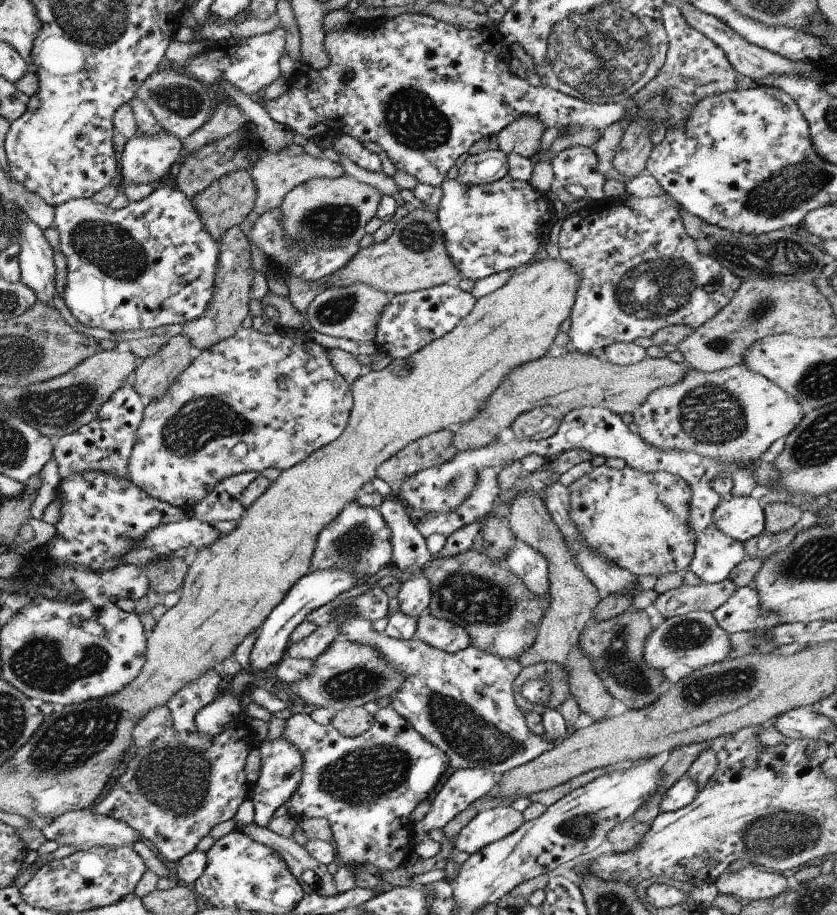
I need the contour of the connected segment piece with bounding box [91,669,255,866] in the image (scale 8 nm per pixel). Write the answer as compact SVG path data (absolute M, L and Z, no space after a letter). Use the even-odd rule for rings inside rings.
M213 669L187 682L181 690L177 690L164 704L171 714L171 726L165 728L165 732L151 744L137 748L134 754L130 752L125 761L127 766L123 774L117 776L111 788L103 794L103 798L91 806L91 812L120 820L135 830L142 839L149 840L157 849L159 858L169 866L195 850L197 842L207 836L215 824L229 818L233 819L237 806L246 798L248 784L243 765L245 756L254 747L255 740L249 724L237 719L231 720L217 736L199 734L193 724L196 712L211 704L215 696L220 694L224 679L219 669Z

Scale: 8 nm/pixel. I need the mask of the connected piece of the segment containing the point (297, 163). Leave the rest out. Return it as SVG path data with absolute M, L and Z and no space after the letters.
M261 151L257 160L248 167L249 176L255 186L254 212L263 214L267 210L273 210L281 204L283 197L298 184L303 184L312 178L337 178L344 174L341 165L324 158L315 158L315 156L297 154L289 156L285 152L271 154L268 151Z

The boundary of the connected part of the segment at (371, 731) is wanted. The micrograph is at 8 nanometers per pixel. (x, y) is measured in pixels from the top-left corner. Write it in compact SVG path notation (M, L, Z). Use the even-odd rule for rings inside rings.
M379 707L374 714L373 724L363 734L354 737L341 736L329 723L315 723L308 714L302 712L284 715L281 736L291 742L301 754L301 780L297 790L287 798L283 806L287 815L296 819L325 818L332 834L335 854L347 868L357 888L377 888L378 893L387 891L387 883L380 878L379 871L395 870L410 858L416 847L413 824L409 820L410 812L435 790L437 782L445 774L448 758L434 744L421 738L411 724L403 720L393 707Z

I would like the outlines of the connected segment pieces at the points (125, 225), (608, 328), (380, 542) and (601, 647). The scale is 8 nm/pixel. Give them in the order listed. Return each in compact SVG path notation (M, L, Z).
M165 187L151 190L147 198L139 202L128 202L127 206L119 210L111 209L109 205L94 203L90 198L78 198L63 202L59 206L54 206L53 226L57 228L59 236L59 252L65 256L67 274L65 276L65 285L63 287L63 304L69 310L69 314L89 328L103 328L109 332L125 332L125 330L151 330L157 326L165 324L183 324L192 321L194 318L201 316L205 305L209 302L213 294L213 278L215 278L215 268L217 268L217 250L218 243L214 241L205 226L201 224L197 212L193 210L193 205L179 189Z
M664 192L654 197L604 197L589 201L563 218L557 242L558 257L571 264L579 274L573 306L569 314L569 345L571 351L601 357L605 346L617 342L633 342L635 338L650 338L669 325L696 329L711 320L727 306L742 283L733 272L721 268L711 256L699 254L695 242L685 232L679 210L682 208Z
M351 500L349 504L343 506L341 512L325 524L317 538L315 538L315 548L309 558L309 570L307 573L315 570L327 570L327 568L341 568L351 574L355 574L357 582L372 576L390 564L390 530L385 524L383 517L375 508L361 508L357 506L356 500Z
M627 608L627 612L619 613L605 622L590 621L579 634L579 648L587 654L593 672L597 674L605 690L629 709L650 705L664 689L665 679L661 670L649 668L641 654L645 638L652 630L648 612Z

